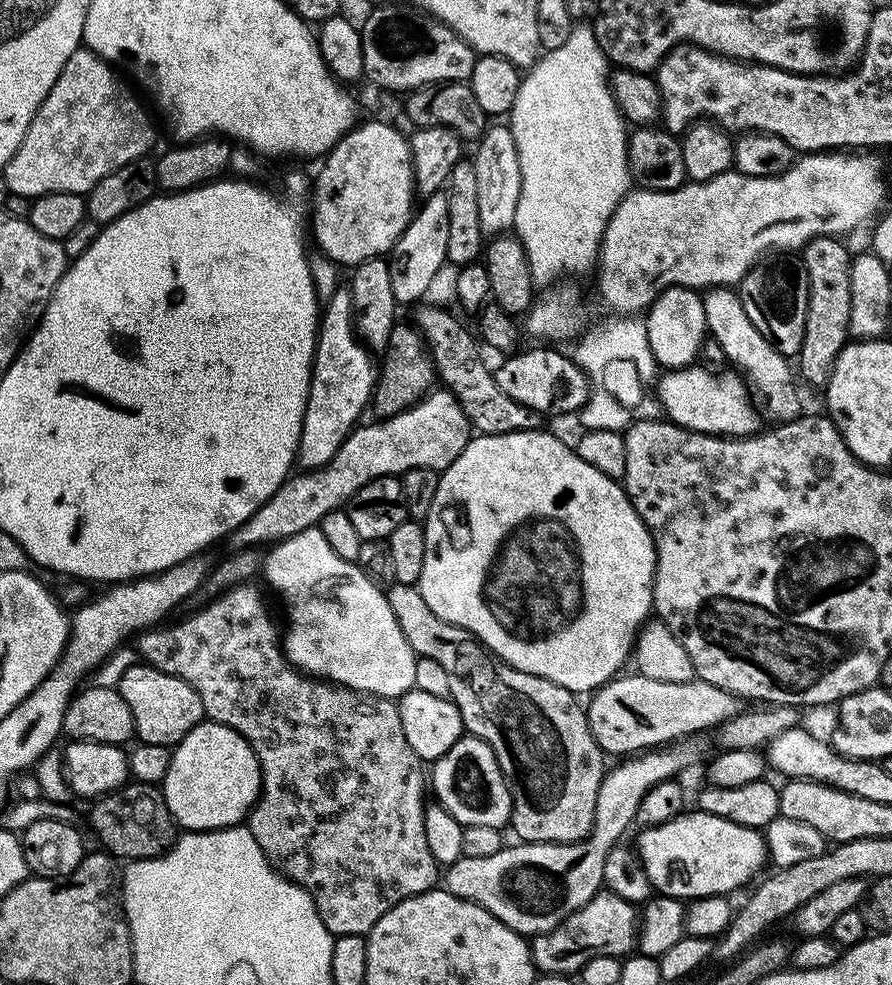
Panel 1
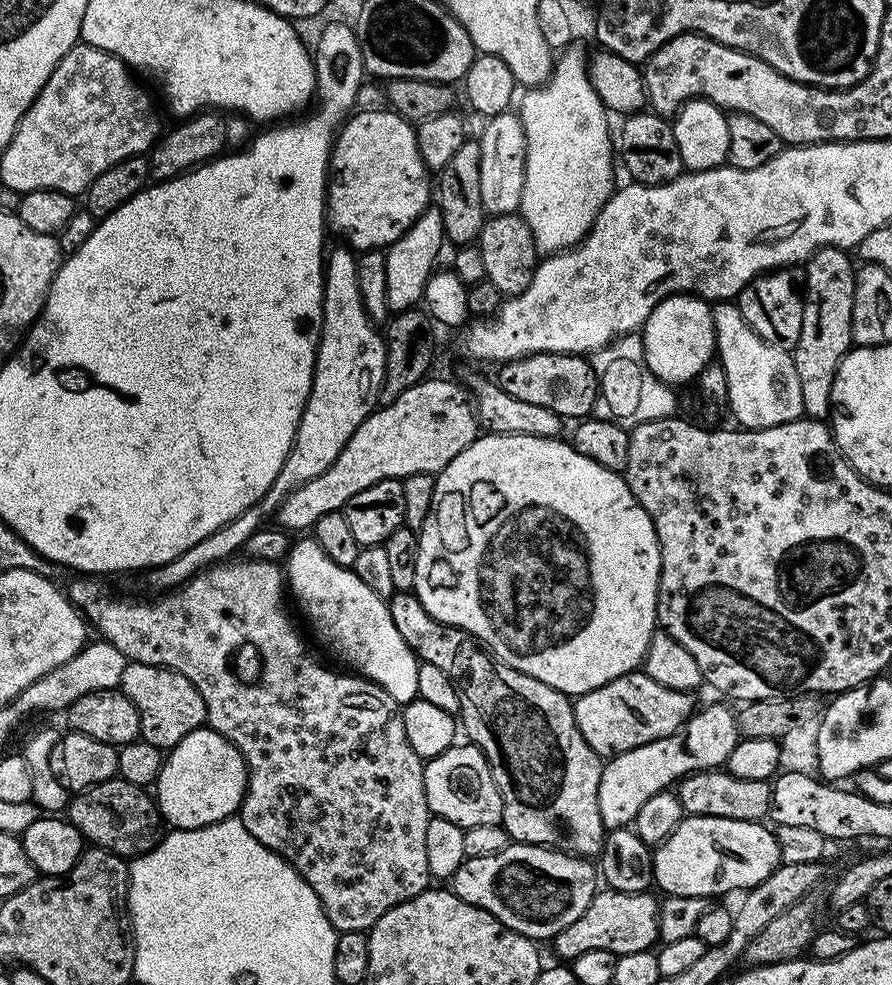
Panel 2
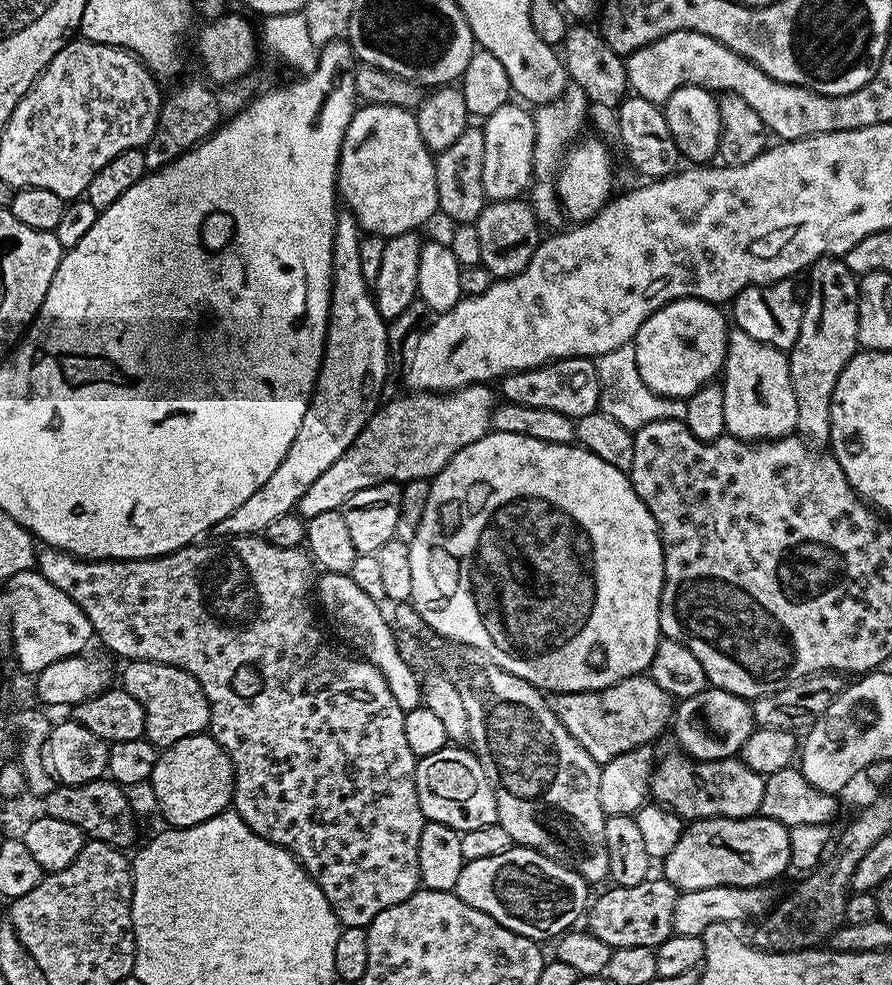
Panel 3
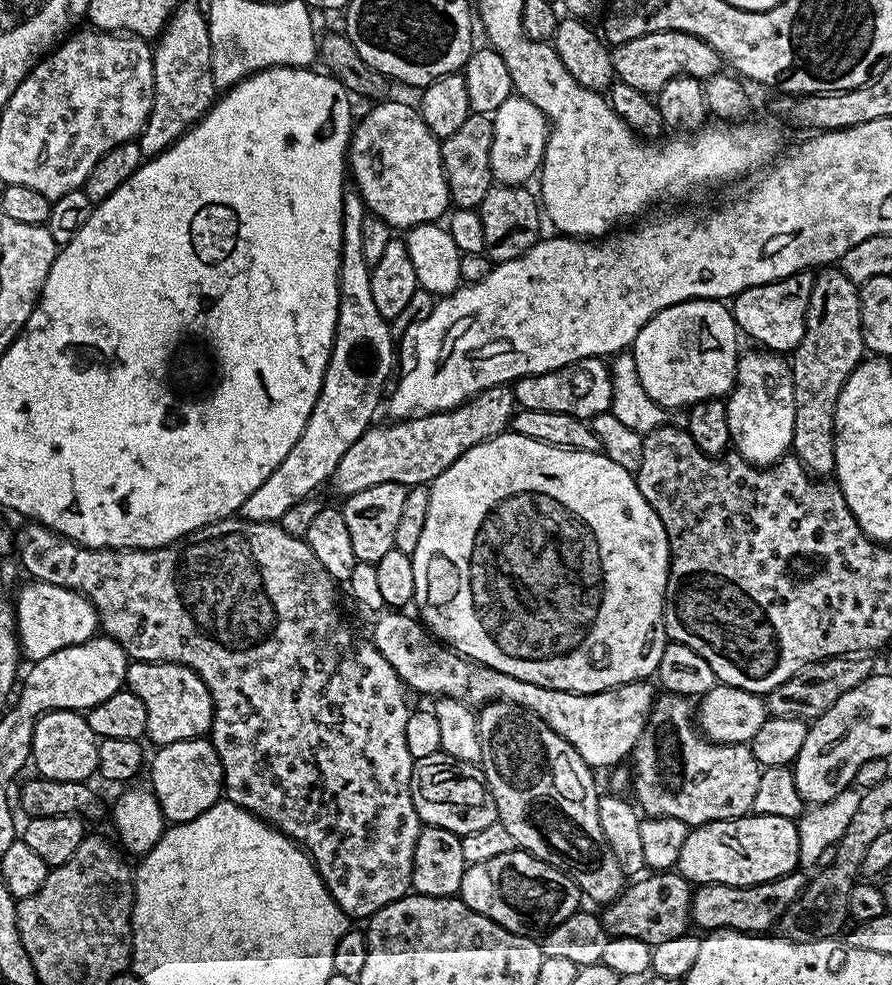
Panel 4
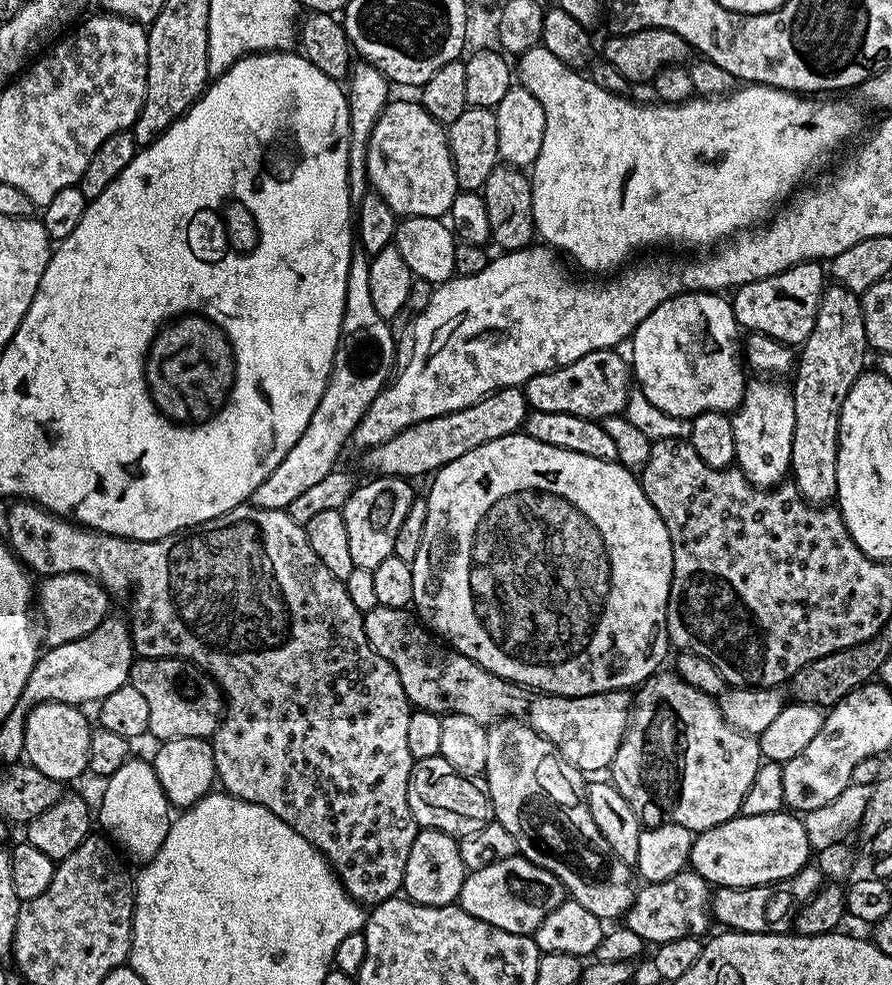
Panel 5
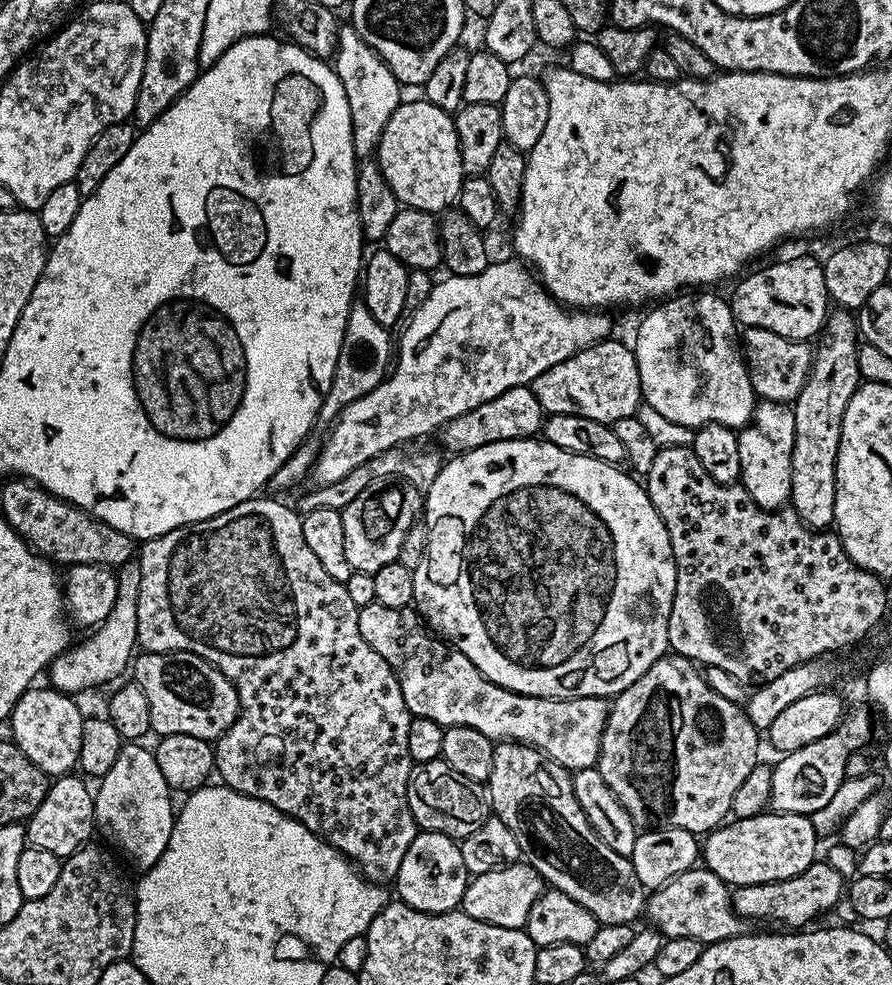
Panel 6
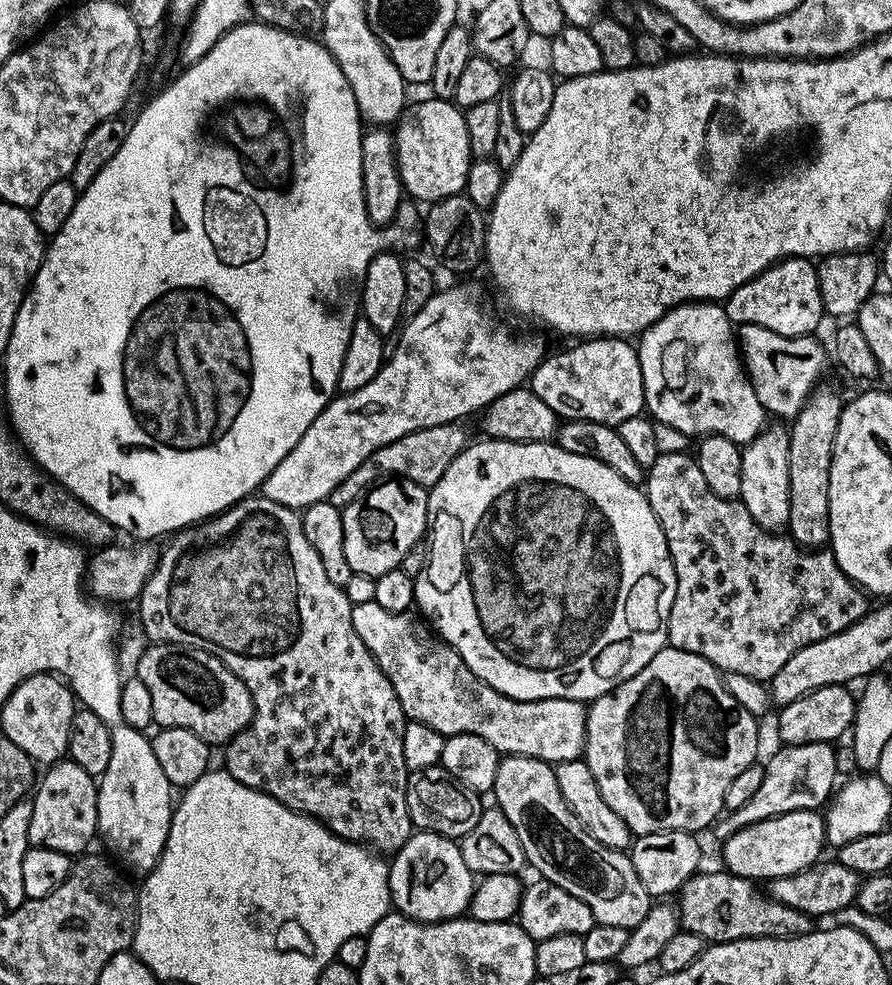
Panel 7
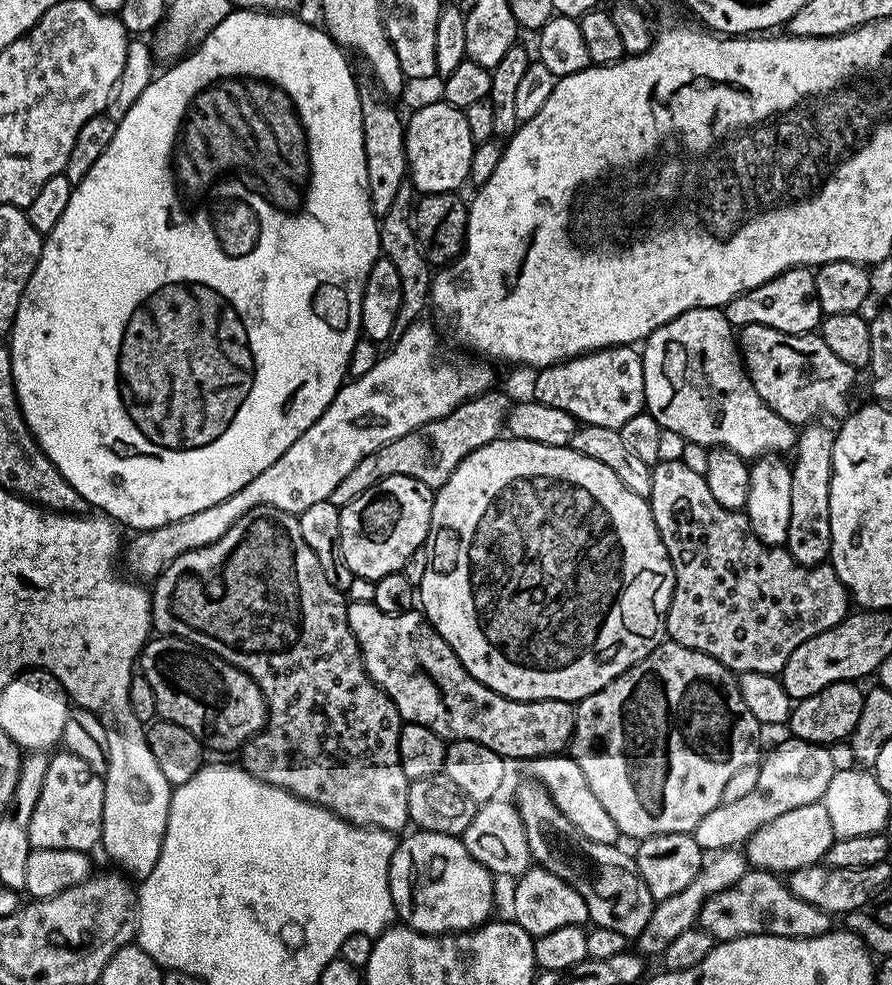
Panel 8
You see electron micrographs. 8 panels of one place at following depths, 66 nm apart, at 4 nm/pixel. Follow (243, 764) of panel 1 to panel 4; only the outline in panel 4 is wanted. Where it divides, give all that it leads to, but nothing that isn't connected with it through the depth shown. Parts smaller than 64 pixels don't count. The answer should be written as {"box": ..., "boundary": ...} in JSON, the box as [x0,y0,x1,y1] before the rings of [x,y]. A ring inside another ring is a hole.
{"box":[150,739,224,825],"boundary":[[[211,739],[183,740],[165,744],[155,749],[156,757],[151,757],[152,784],[150,790],[156,795],[158,806],[169,825],[190,822],[198,818],[210,806],[219,804],[224,790],[222,762],[214,750]]]}

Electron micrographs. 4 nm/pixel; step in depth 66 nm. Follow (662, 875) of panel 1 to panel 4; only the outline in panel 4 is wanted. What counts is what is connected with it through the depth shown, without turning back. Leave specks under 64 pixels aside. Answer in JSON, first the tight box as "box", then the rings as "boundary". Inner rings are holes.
{"box":[675,814,801,886],"boundary":[[[749,814],[740,816],[737,820],[701,824],[693,827],[686,842],[682,842],[682,854],[678,854],[675,871],[685,876],[693,886],[754,886],[770,882],[801,867],[798,834],[796,820],[777,816]]]}

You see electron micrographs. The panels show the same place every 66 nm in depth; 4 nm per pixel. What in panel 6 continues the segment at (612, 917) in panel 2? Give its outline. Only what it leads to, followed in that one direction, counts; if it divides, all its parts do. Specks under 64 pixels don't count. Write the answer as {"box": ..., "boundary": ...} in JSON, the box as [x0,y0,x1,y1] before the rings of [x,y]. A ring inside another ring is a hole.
{"box":[646,866,746,946],"boundary":[[[703,866],[686,870],[655,889],[646,900],[646,920],[661,937],[669,940],[694,938],[706,946],[719,946],[723,940],[743,937],[746,927],[744,917],[734,910],[729,885],[718,878],[718,874]]]}

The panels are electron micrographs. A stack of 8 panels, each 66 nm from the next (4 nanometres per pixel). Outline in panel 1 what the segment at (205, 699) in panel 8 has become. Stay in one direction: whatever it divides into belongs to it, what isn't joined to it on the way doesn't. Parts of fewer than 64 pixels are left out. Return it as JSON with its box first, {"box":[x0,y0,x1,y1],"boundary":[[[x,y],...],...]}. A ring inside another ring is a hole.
{"box":[118,662,205,748],"boundary":[[[138,662],[122,674],[118,685],[130,714],[134,714],[135,739],[141,744],[172,748],[205,719],[202,698],[182,678],[174,678],[149,664]]]}

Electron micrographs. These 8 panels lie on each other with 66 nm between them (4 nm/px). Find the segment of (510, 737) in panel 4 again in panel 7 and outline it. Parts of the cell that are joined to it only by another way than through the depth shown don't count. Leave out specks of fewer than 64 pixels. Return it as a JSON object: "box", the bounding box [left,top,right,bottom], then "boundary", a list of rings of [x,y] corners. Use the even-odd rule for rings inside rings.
{"box":[492,756,654,930],"boundary":[[[504,756],[498,766],[498,778],[494,778],[492,792],[496,800],[495,807],[510,818],[510,826],[514,826],[518,834],[518,842],[522,842],[525,861],[537,868],[539,875],[549,880],[554,886],[562,886],[566,894],[574,894],[586,906],[590,906],[590,914],[594,914],[597,924],[606,926],[622,926],[629,930],[638,927],[651,910],[654,900],[648,895],[646,886],[642,886],[642,878],[632,865],[631,855],[619,848],[607,848],[586,831],[579,816],[575,816],[562,798],[562,790],[558,790],[558,778],[553,765],[547,760],[530,758],[529,756]]]}

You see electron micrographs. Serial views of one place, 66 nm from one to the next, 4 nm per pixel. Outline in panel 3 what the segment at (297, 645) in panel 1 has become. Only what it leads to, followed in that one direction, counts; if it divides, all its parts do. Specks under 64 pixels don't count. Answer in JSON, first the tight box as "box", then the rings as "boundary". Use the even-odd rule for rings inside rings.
{"box":[314,572,421,713],"boundary":[[[324,572],[321,577],[321,580],[319,577],[314,584],[314,596],[319,607],[321,604],[326,615],[333,616],[342,627],[349,628],[350,631],[360,635],[360,644],[364,647],[363,655],[380,671],[382,678],[386,678],[386,682],[390,686],[390,694],[394,694],[398,706],[402,706],[405,713],[421,707],[421,677],[419,675],[416,677],[412,673],[408,666],[409,661],[401,654],[397,633],[394,631],[389,617],[387,620],[380,613],[381,605],[367,597],[358,586],[354,586],[351,575],[343,576],[333,572]]]}

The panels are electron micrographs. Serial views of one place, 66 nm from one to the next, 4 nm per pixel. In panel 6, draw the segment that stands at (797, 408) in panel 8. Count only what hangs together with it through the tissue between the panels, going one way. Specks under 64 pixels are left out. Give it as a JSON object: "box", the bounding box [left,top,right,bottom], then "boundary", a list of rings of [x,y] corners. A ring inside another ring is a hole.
{"box":[742,328,814,404],"boundary":[[[744,328],[742,355],[757,397],[760,400],[770,400],[773,404],[788,404],[795,401],[806,382],[808,371],[812,368],[814,348],[811,343],[802,340],[782,338],[782,334],[774,334],[774,330]]]}

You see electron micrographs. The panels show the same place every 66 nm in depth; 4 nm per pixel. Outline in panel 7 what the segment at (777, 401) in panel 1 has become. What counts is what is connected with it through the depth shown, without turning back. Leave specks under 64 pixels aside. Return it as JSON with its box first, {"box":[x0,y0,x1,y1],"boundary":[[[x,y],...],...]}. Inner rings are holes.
{"box":[740,427,790,532],"boundary":[[[765,427],[758,435],[742,448],[742,490],[740,503],[750,510],[750,518],[758,522],[766,532],[776,532],[788,523],[790,502],[788,483],[790,482],[789,429]]]}

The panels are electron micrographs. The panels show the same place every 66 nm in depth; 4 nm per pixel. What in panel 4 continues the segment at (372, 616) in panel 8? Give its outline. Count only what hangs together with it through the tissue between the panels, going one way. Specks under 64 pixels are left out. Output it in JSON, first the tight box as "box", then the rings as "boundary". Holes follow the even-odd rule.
{"box":[370,610,654,770],"boundary":[[[404,610],[385,611],[375,617],[376,625],[373,626],[372,633],[370,633],[372,643],[382,654],[382,658],[386,658],[386,662],[390,662],[390,666],[394,666],[402,685],[409,689],[412,687],[414,691],[421,692],[424,696],[457,700],[469,706],[487,706],[493,702],[507,702],[517,704],[519,708],[527,708],[539,720],[546,722],[546,726],[550,726],[550,730],[554,730],[559,736],[566,738],[566,742],[570,742],[570,746],[574,746],[574,750],[578,750],[582,762],[586,762],[588,767],[593,770],[615,769],[617,766],[623,765],[636,749],[638,738],[644,727],[648,725],[648,716],[652,712],[654,691],[652,692],[651,683],[635,680],[617,688],[586,693],[563,692],[553,688],[534,686],[530,682],[510,678],[510,674],[502,674],[498,670],[487,668],[484,664],[475,663],[457,654],[453,649],[429,635],[423,623],[415,615],[412,617],[407,616],[408,614]]]}

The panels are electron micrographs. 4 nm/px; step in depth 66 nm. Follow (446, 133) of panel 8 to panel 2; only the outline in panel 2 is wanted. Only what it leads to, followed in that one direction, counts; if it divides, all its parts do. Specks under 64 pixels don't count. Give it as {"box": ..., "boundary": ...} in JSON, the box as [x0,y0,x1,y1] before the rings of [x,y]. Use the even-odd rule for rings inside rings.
{"box":[326,110,434,253],"boundary":[[[383,110],[384,112],[360,112],[349,115],[347,119],[341,123],[332,146],[332,155],[328,157],[328,186],[326,189],[326,220],[336,232],[341,232],[345,236],[347,243],[351,245],[357,253],[368,252],[372,248],[381,250],[387,249],[389,244],[393,244],[398,238],[402,238],[402,234],[406,234],[406,230],[414,223],[417,218],[428,211],[430,207],[430,197],[433,195],[434,188],[428,184],[428,176],[430,170],[424,164],[422,154],[418,150],[418,142],[416,141],[416,129],[407,120],[403,120],[397,112],[391,110]]]}

